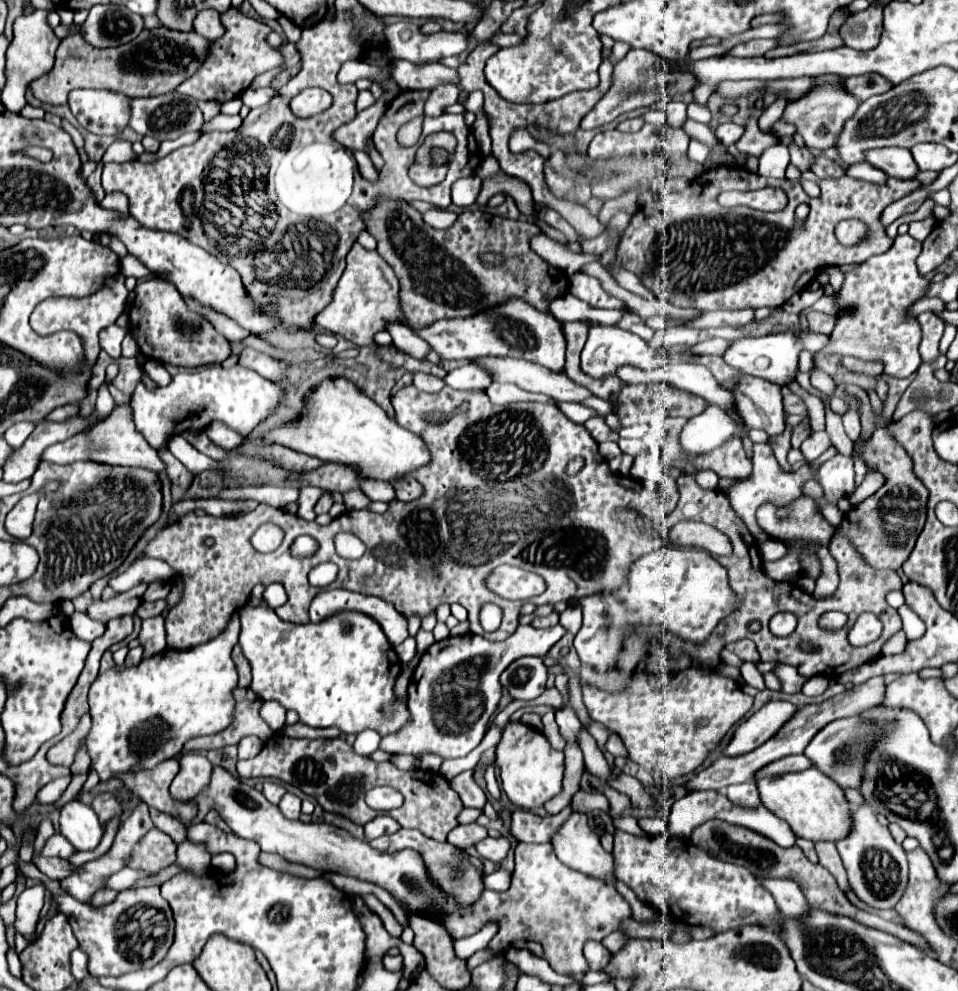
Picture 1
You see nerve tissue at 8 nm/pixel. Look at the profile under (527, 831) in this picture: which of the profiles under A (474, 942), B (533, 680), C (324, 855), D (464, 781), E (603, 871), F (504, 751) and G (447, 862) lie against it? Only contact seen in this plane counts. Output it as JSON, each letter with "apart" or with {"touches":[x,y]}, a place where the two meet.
{"A":"apart","B":"apart","C":{"touches":[534,843]},"D":"apart","E":{"touches":[561,827]},"F":{"touches":[525,809]},"G":"apart"}

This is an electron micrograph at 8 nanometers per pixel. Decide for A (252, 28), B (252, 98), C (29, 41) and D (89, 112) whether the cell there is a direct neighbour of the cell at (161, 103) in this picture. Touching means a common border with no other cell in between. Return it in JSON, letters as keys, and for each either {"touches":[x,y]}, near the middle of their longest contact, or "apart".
{"A":{"touches":[187,95]},"B":"apart","C":"apart","D":{"touches":[129,113]}}

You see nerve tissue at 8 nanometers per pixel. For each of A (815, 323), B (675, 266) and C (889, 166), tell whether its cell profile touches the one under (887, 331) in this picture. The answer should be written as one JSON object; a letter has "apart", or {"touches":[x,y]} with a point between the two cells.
{"A":{"touches":[835,324]},"B":{"touches":[877,254]},"C":"apart"}

